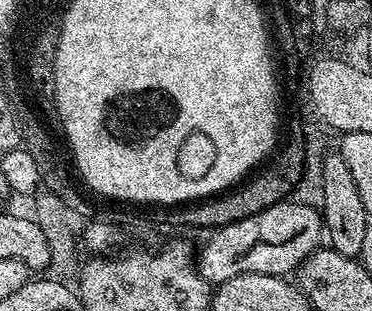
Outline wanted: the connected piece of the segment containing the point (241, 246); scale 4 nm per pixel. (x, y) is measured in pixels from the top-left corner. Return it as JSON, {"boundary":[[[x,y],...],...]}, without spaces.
{"boundary":[[[286,199],[267,207],[267,211],[259,211],[259,215],[251,215],[251,219],[239,219],[239,223],[216,230],[210,237],[196,258],[197,270],[210,286],[248,273],[279,277],[296,271],[322,244],[323,218],[318,210]]]}

